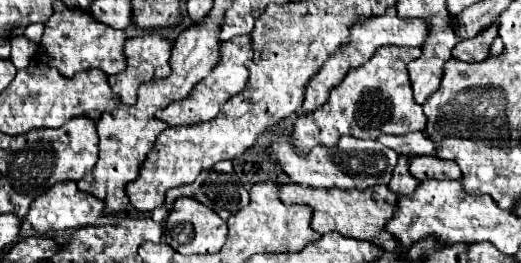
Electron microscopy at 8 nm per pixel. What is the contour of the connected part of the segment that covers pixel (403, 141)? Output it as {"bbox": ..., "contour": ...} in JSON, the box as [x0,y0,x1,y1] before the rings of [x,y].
{"bbox":[377,134,435,156],"contour":[[[383,134],[377,138],[383,146],[393,148],[399,156],[417,156],[417,154],[433,154],[435,142],[427,140],[427,136],[419,134],[401,134],[401,136],[389,136]]]}

